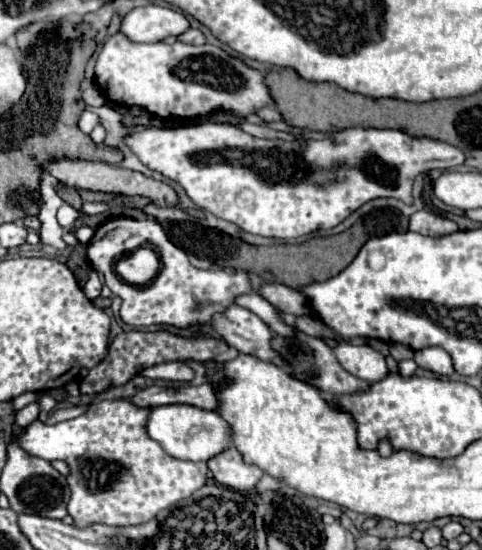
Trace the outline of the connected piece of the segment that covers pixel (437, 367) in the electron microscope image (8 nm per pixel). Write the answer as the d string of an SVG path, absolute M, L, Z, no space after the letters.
M423 347L415 351L415 363L423 369L429 369L437 375L453 375L453 361L451 355L443 347Z

